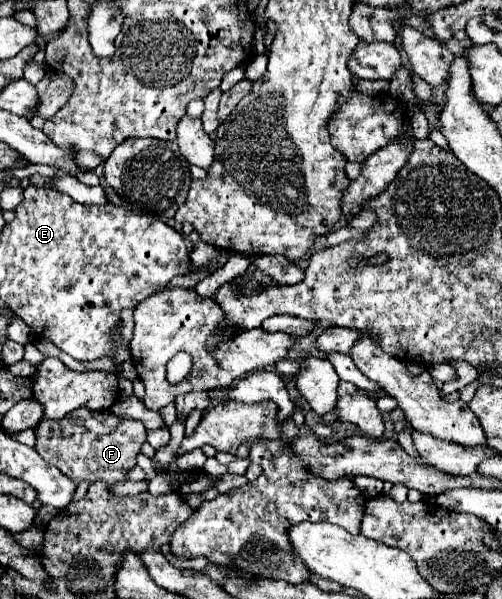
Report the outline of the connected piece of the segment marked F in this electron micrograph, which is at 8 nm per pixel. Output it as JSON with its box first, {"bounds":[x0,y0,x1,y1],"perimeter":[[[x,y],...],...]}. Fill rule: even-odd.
{"bounds":[36,410,146,484],"perimeter":[[[74,410],[68,418],[48,422],[42,420],[36,426],[36,452],[60,472],[68,474],[74,482],[104,480],[106,484],[124,480],[126,470],[136,464],[136,454],[146,440],[146,428],[130,418],[112,416],[110,412]]]}

